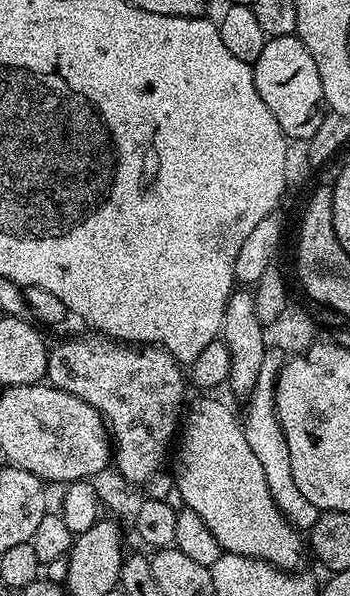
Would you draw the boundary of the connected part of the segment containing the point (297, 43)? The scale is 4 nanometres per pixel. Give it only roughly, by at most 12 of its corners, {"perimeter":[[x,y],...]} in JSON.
{"perimeter":[[296,35],[269,38],[256,91],[287,138],[324,116],[316,59]]}

